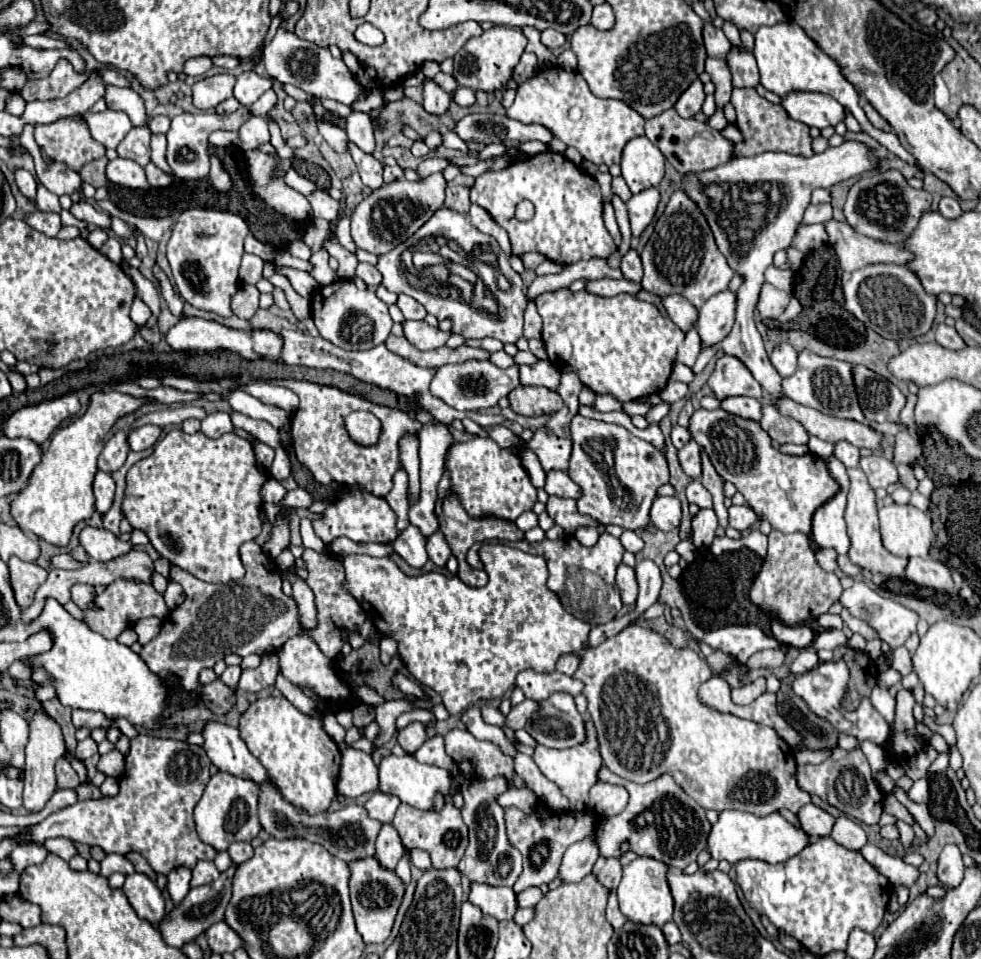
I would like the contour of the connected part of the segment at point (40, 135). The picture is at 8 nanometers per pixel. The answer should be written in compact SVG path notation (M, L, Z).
M81 115L57 119L49 125L35 125L33 135L39 149L51 161L65 163L73 171L81 171L85 163L105 157L105 147L91 137Z

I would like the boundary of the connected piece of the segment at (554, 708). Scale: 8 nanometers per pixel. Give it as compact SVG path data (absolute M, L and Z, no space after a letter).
M559 693L539 703L525 731L545 747L575 747L585 741L585 717L577 711L571 695Z

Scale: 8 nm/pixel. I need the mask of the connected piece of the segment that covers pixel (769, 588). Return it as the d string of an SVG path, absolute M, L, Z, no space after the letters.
M775 529L769 533L769 553L749 591L755 605L789 625L813 623L821 613L829 611L833 601L841 597L841 591L839 577L819 567L811 541L805 535L785 535Z

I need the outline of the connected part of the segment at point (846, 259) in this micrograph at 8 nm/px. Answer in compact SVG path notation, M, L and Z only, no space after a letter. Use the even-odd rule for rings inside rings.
M829 219L823 225L843 271L855 271L871 263L907 263L907 251L899 251L899 247L893 247L891 243L873 241L871 237L859 235L847 223Z

